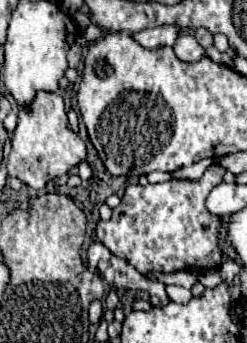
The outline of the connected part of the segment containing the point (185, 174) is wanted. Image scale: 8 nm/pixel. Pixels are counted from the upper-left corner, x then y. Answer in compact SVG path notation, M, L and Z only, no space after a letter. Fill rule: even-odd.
M202 159L202 161L196 161L196 163L192 163L192 165L186 165L186 167L178 169L178 171L174 171L174 173L172 173L172 177L174 177L174 179L198 181L198 179L204 175L204 171L206 171L212 163L214 163L212 159Z

